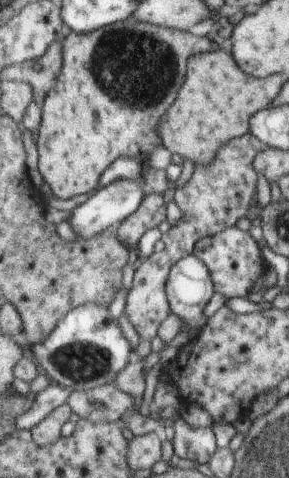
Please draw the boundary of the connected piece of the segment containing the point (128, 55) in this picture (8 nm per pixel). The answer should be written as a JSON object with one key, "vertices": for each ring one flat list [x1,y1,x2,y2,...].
{"vertices":[[132,16,127,21,120,21,88,34,72,31,64,42,64,48,63,71,57,86,48,93,43,106,43,123,37,140,40,171,44,180,56,196,61,199,72,199,98,192,104,172,108,172,124,155,138,157,143,163,148,162,153,150,162,144,161,136,156,132,156,122,161,118,148,116,154,114,158,106,150,106,150,102,162,104,164,96,168,96,168,90,180,90,180,86,184,84,186,60,190,60,192,55,207,53,213,47,206,36,143,23]]}

